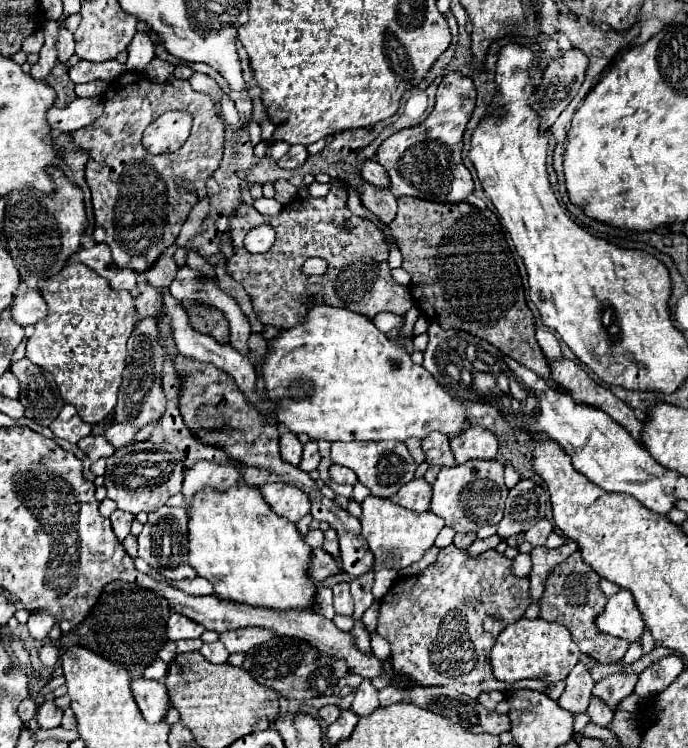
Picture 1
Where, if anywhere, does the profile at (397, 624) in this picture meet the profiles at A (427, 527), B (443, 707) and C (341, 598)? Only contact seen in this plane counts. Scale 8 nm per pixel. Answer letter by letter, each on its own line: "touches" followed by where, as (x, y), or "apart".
A: touches (390, 587)
B: touches (450, 688)
C: apart

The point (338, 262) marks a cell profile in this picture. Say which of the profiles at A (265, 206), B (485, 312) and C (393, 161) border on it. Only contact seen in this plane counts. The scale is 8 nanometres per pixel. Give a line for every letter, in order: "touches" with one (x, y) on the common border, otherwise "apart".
A: touches (265, 214)
B: touches (411, 294)
C: apart

